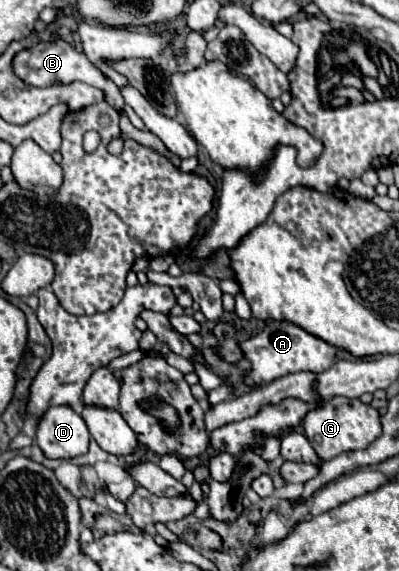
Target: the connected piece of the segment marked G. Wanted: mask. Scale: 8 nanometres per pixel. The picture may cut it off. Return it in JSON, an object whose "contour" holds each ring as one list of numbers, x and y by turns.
{"contour":[[336,396,330,402,326,402,322,408,306,414,304,434,310,440,316,454,320,456,320,460,332,460,342,452,368,448,382,434,382,426,380,426,380,416,372,406,362,404,358,398]]}

